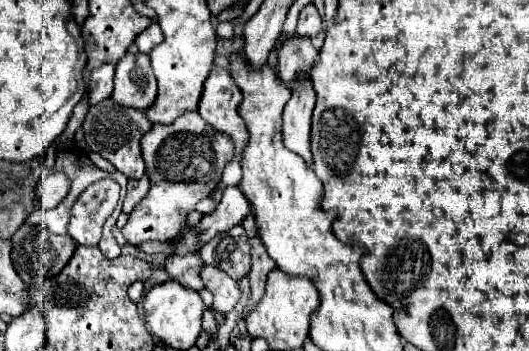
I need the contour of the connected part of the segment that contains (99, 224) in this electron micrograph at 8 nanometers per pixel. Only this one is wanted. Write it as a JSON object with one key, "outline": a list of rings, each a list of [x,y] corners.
{"outline":[[[111,178],[91,184],[71,208],[69,236],[81,246],[97,246],[107,216],[119,202],[119,184]]]}

